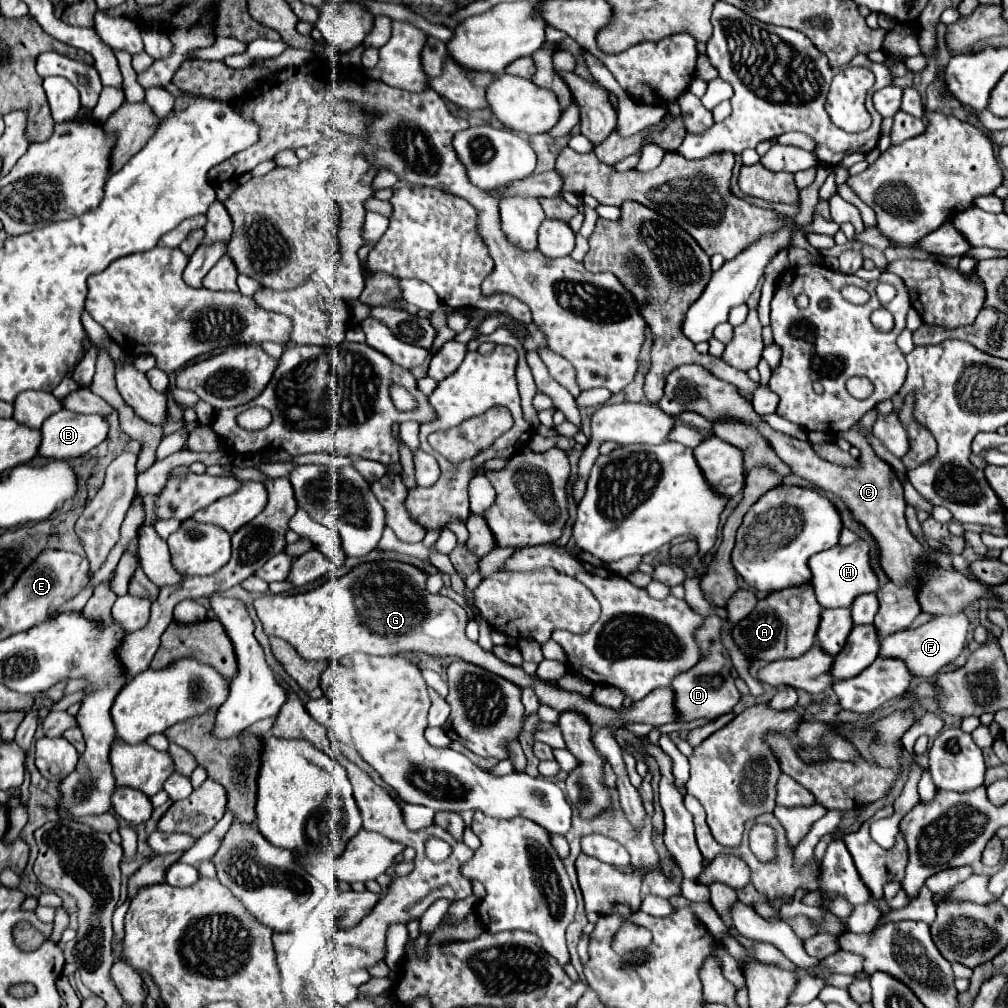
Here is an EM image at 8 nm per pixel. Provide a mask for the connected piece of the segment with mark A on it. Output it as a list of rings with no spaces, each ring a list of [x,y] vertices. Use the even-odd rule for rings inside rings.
[[[812,583],[774,591],[766,599],[758,601],[750,617],[736,623],[732,637],[746,657],[764,659],[764,661],[800,657],[814,645],[814,637],[820,623],[820,613],[822,613],[822,607],[814,595]]]

